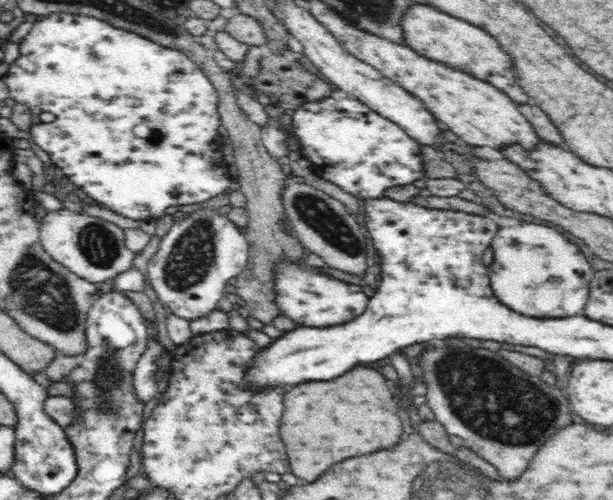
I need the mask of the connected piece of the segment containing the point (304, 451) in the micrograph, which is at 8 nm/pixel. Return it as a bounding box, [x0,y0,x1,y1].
[282,366,402,482]

